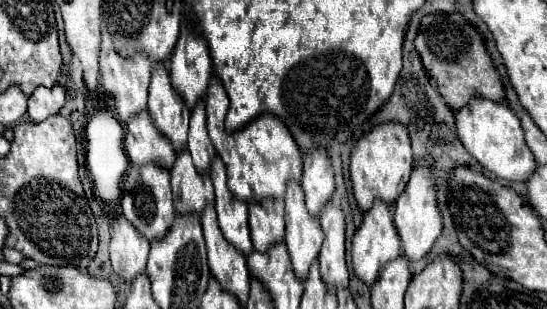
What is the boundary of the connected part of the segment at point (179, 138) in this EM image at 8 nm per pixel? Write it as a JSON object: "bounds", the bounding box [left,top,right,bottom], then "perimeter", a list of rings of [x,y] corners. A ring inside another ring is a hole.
{"bounds":[149,62,189,150],"perimeter":[[[163,62],[153,64],[149,84],[149,112],[157,128],[171,138],[173,150],[181,150],[187,144],[185,138],[189,130],[189,108],[173,88],[169,68]]]}

